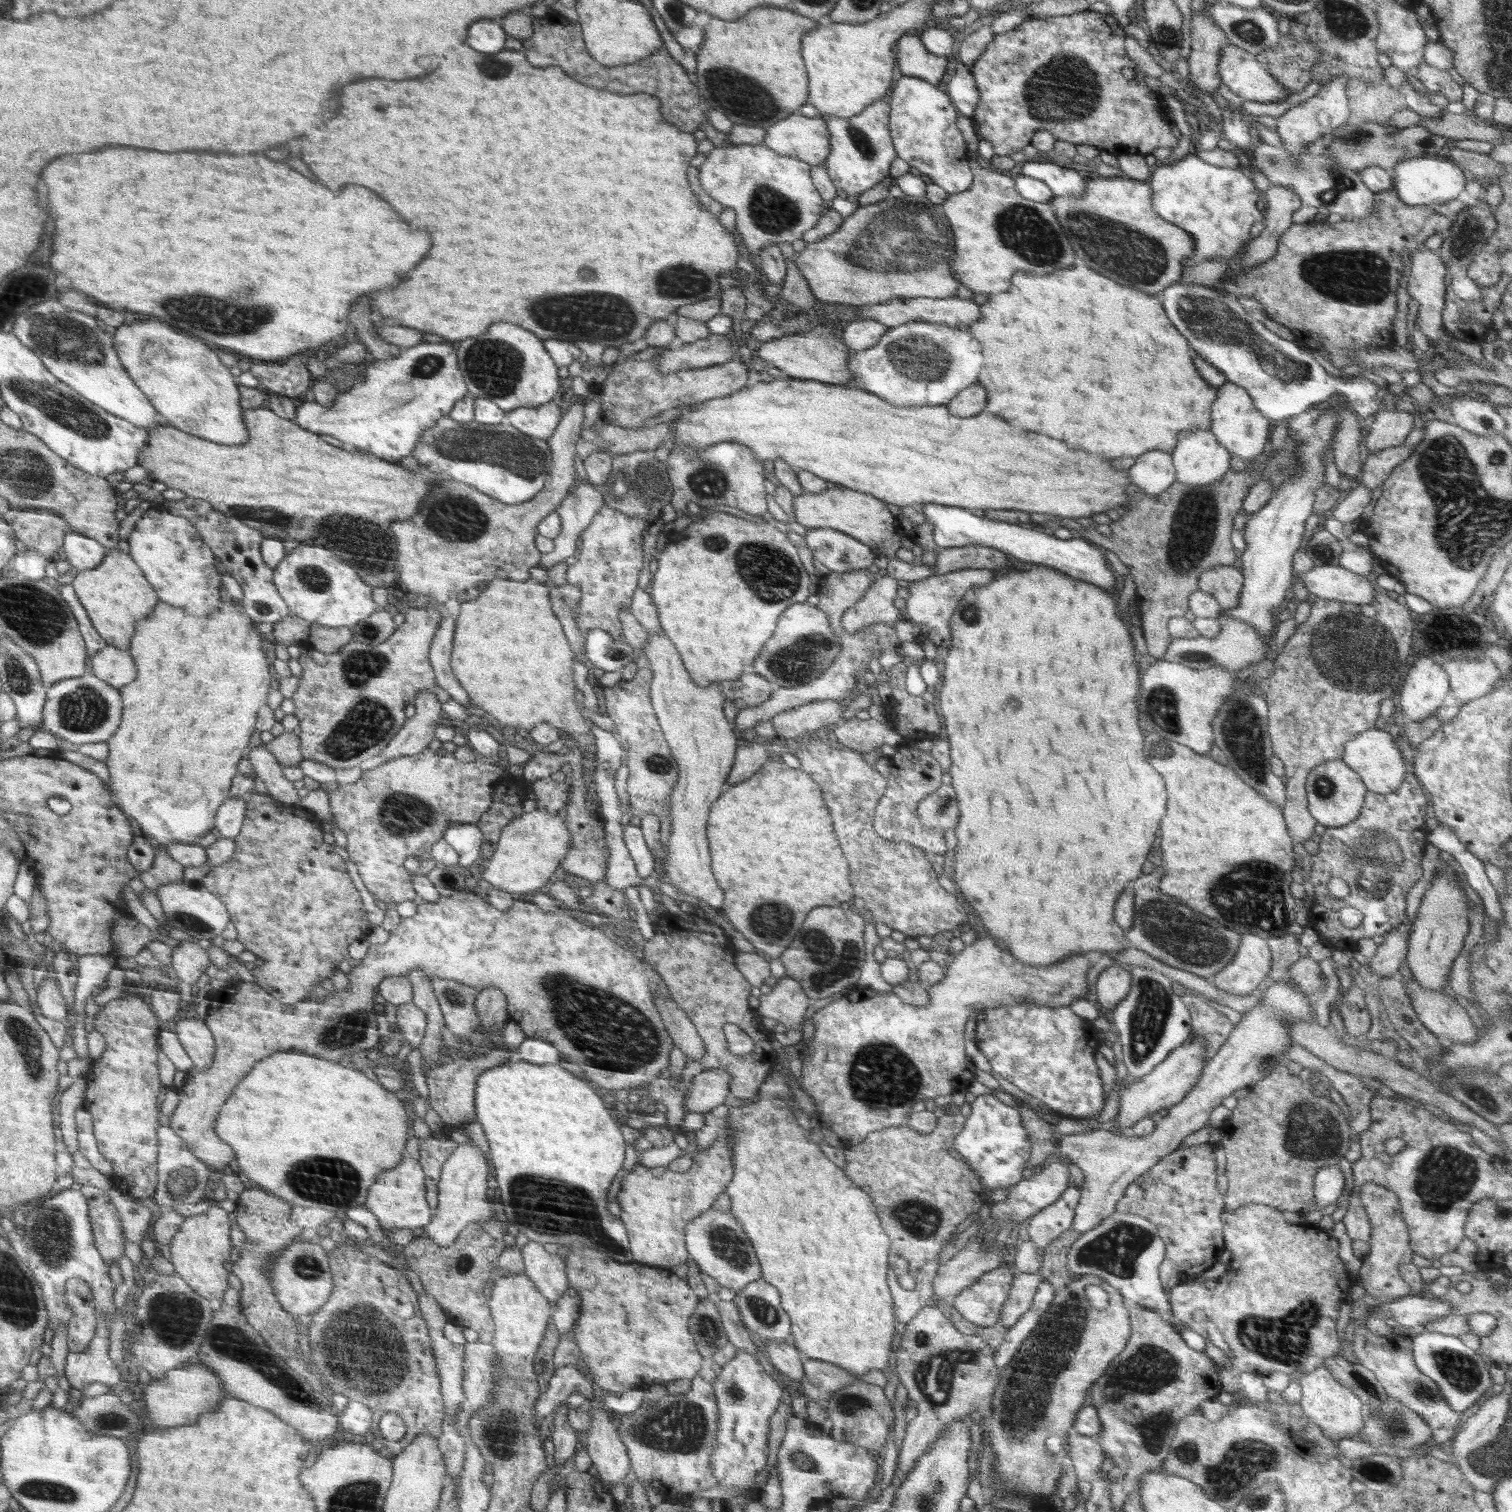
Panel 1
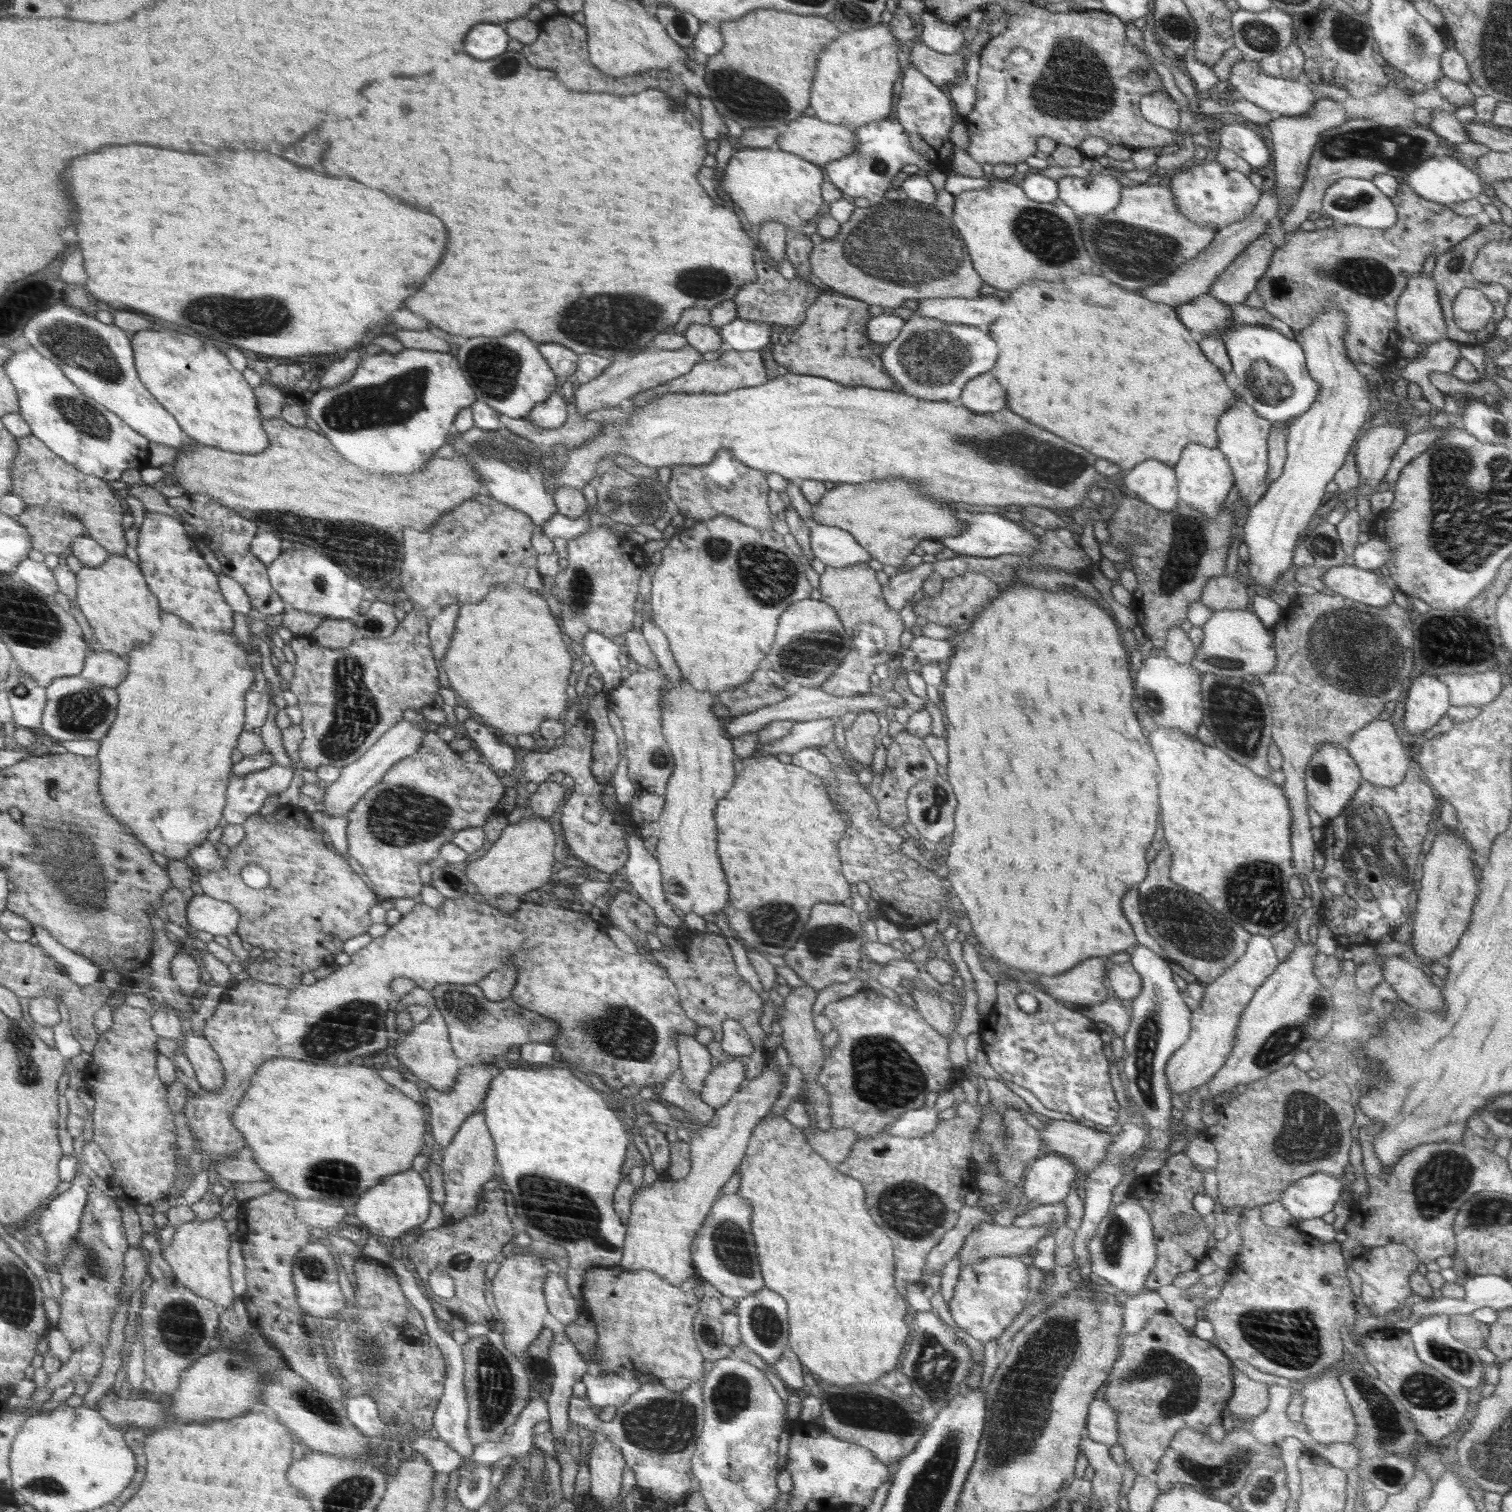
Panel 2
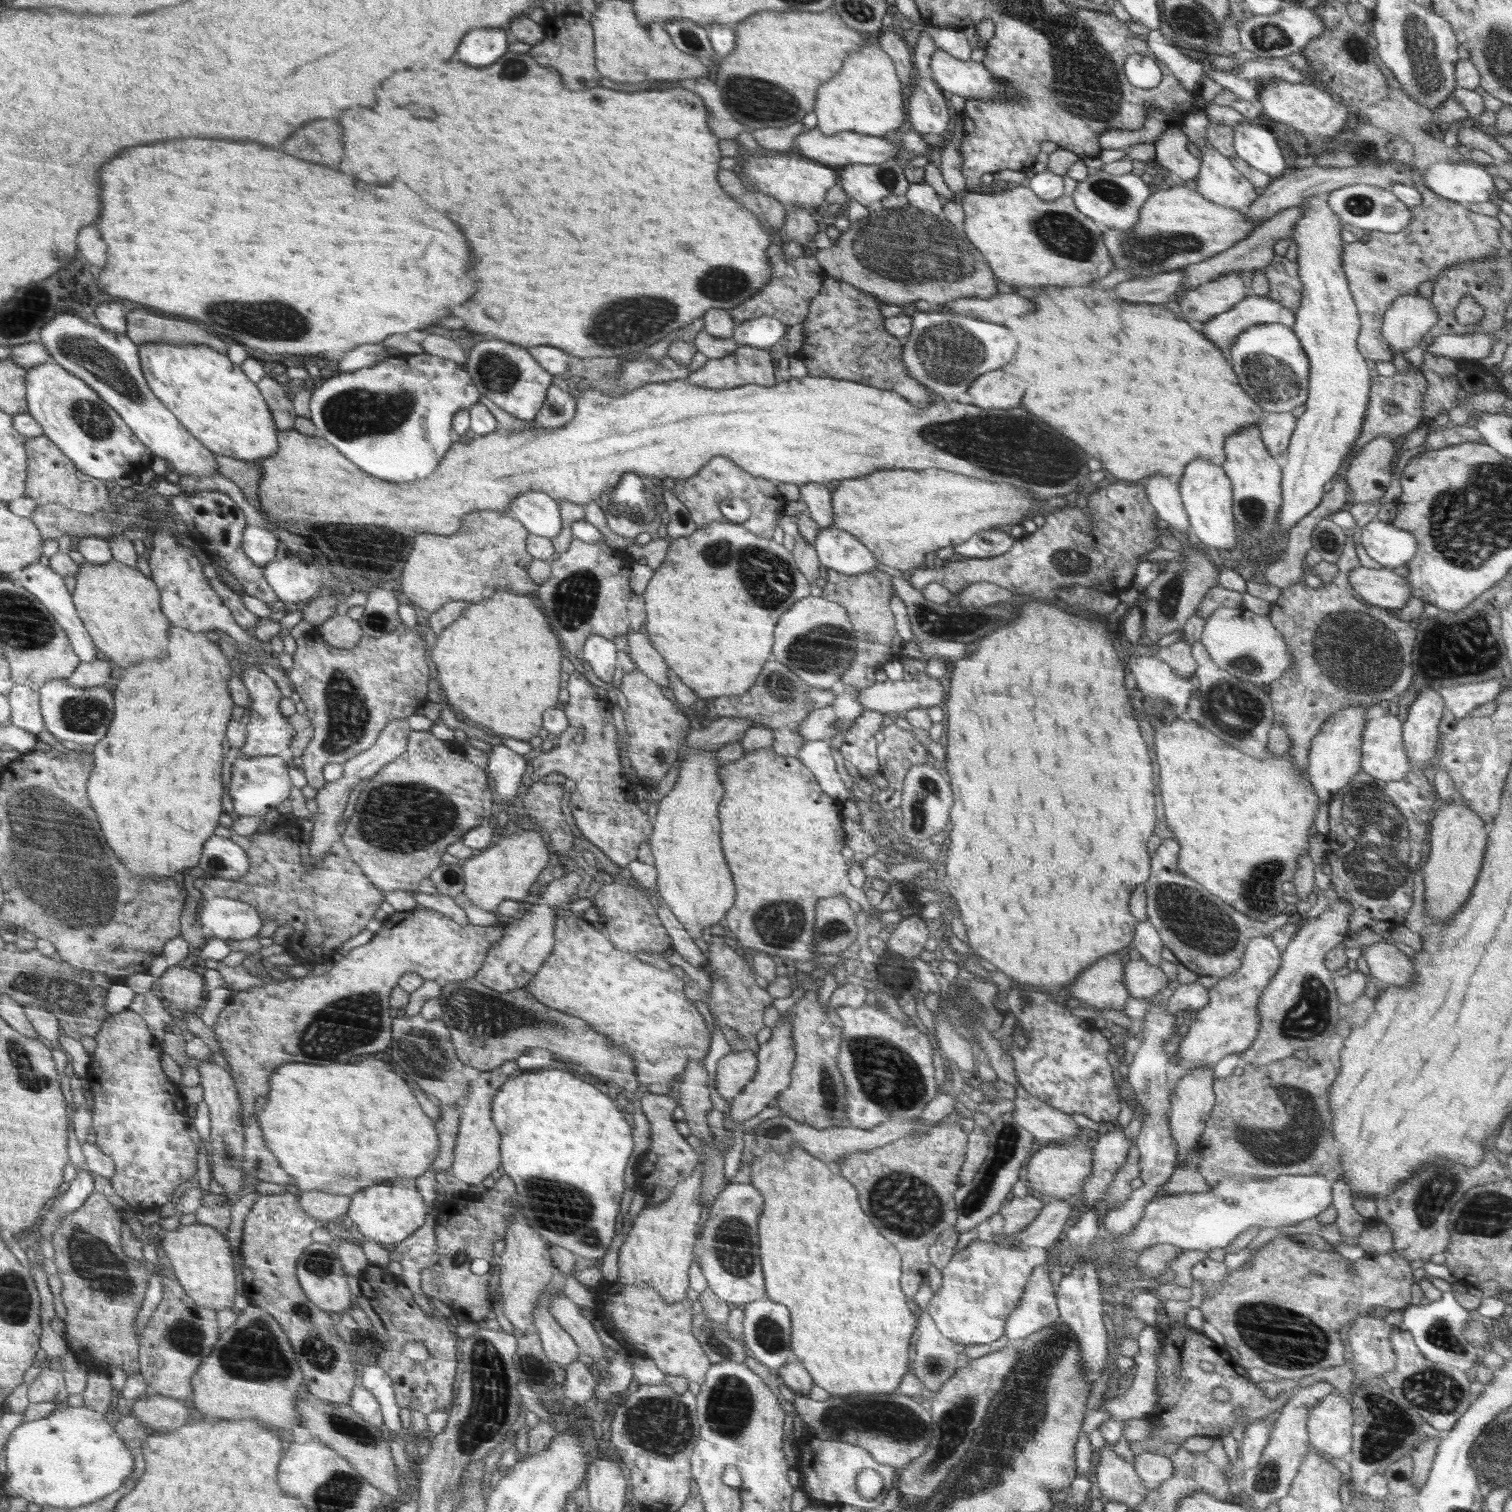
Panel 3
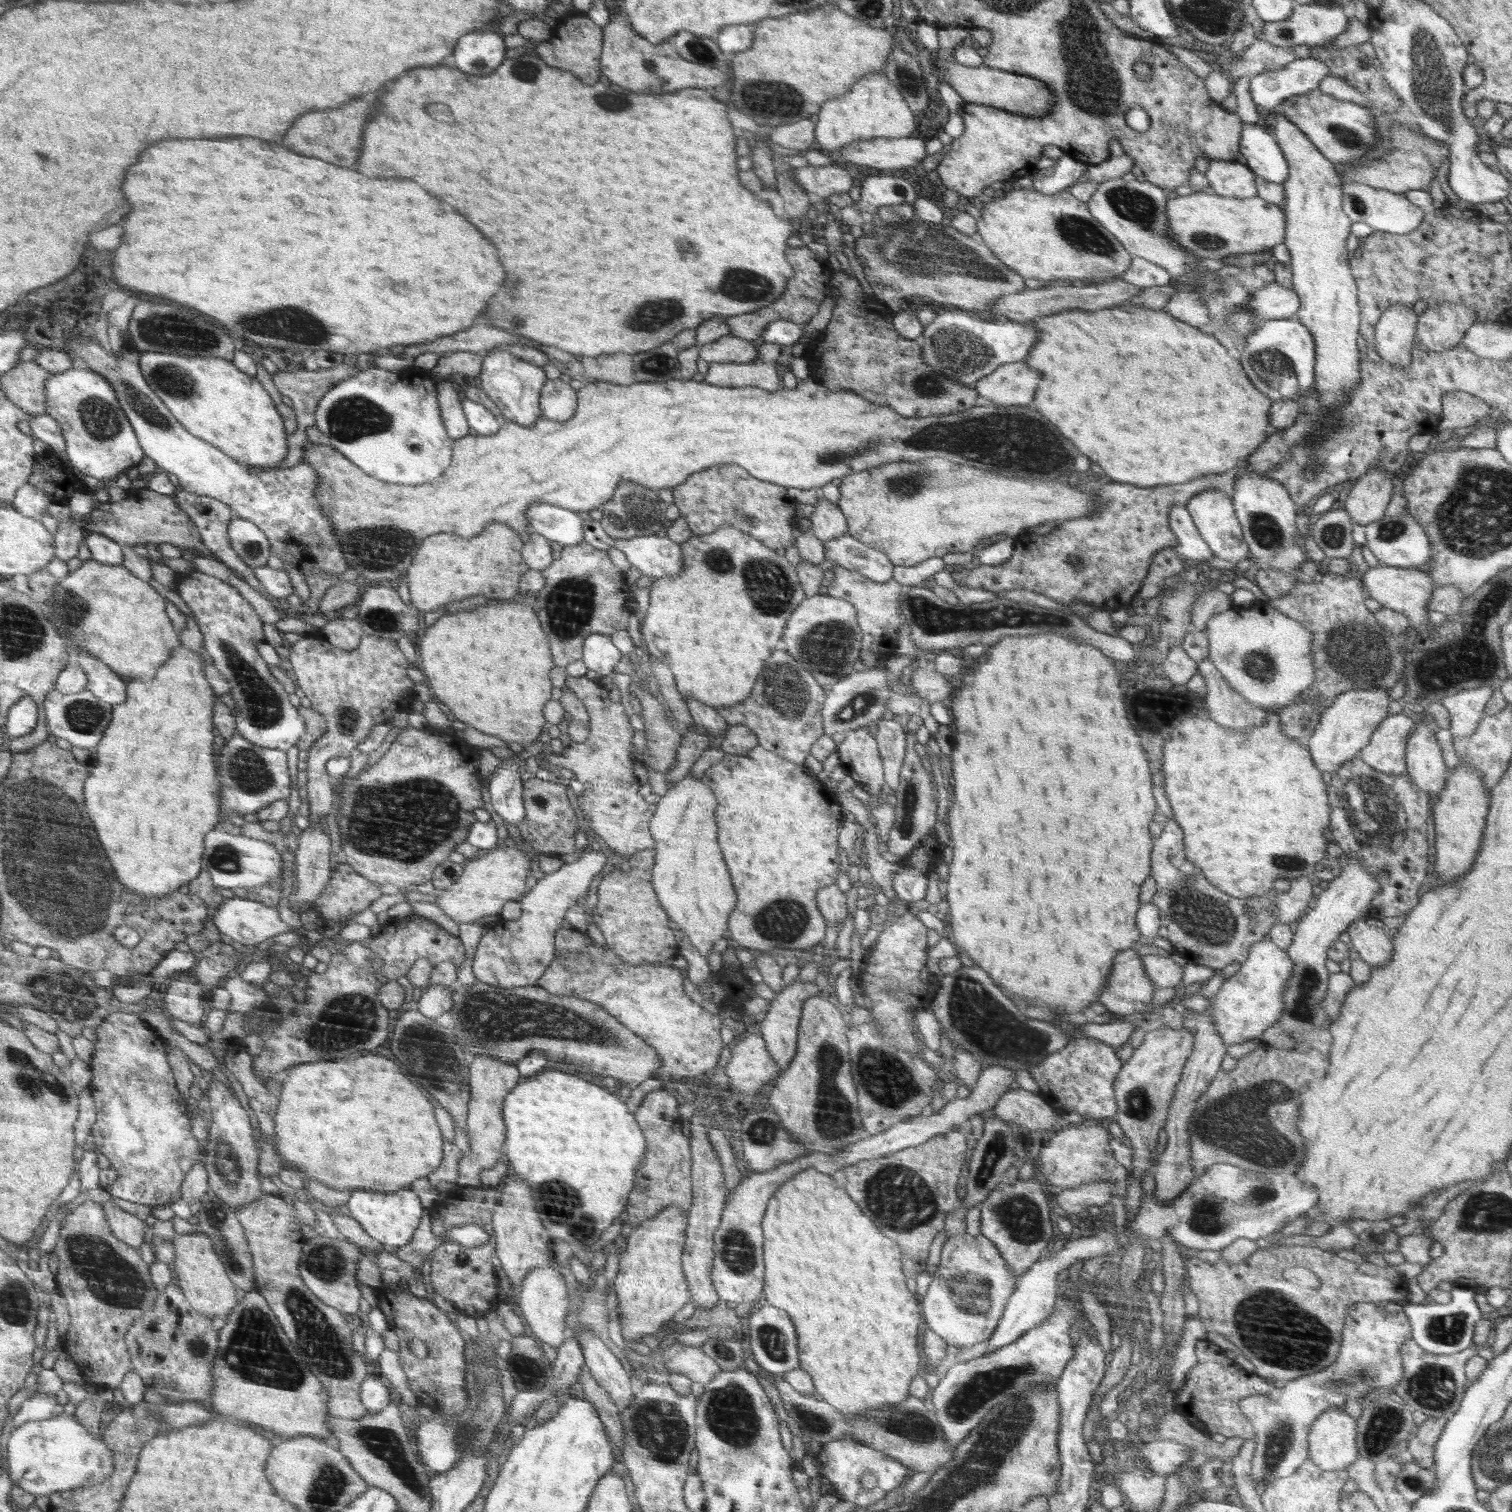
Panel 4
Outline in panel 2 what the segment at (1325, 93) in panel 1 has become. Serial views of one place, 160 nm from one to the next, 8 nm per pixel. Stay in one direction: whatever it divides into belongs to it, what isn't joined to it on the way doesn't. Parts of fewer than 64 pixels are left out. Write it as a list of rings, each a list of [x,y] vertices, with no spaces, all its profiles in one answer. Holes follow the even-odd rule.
[[[1322,97],[1313,104],[1312,113],[1301,117],[1280,116],[1276,120],[1270,120],[1267,123],[1271,132],[1270,149],[1275,160],[1275,189],[1273,191],[1277,194],[1279,202],[1283,204],[1277,216],[1282,218],[1292,207],[1301,186],[1304,184],[1309,160],[1320,135],[1326,130],[1342,124],[1347,119],[1342,102]],[[1262,233],[1231,262],[1206,294],[1232,306],[1246,302],[1266,272],[1275,249],[1268,235]]]

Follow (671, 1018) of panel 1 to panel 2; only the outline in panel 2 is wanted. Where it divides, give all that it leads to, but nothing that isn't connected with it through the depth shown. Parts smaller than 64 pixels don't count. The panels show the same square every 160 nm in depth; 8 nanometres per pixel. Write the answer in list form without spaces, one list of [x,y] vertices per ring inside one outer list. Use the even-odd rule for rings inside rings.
[[[682,1033],[678,1039],[681,1073],[685,1083],[699,1096],[706,1077],[715,1065],[713,1055],[694,1037]]]

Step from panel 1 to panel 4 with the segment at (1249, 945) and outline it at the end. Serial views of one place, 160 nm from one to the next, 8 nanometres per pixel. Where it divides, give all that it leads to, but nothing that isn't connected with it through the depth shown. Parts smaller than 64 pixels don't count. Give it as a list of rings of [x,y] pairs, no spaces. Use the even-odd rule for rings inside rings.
[[[1264,938],[1249,948],[1247,959],[1234,976],[1222,983],[1211,1007],[1207,1008],[1226,1047],[1259,1039],[1269,1026],[1276,1024],[1284,1008],[1283,994],[1293,968],[1293,960],[1270,938]]]

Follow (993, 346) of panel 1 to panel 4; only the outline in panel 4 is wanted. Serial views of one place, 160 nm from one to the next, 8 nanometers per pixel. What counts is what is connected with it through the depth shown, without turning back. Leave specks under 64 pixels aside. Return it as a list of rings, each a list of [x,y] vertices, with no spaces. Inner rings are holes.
[[[1127,304],[1112,310],[1094,310],[1094,312],[1068,310],[1054,316],[1036,318],[1032,324],[1038,326],[1038,332],[1042,334],[1042,342],[1034,346],[1034,354],[1030,354],[1026,362],[1030,362],[1030,366],[1046,374],[1046,382],[1042,384],[1042,390],[1038,390],[1038,398],[1034,398],[1034,404],[1036,406],[1040,404],[1042,414],[1046,414],[1046,418],[1050,418],[1050,422],[1054,422],[1054,426],[1058,426],[1066,434],[1066,438],[1070,438],[1070,442],[1074,442],[1074,446],[1082,450],[1084,456],[1092,458],[1100,468],[1104,468],[1103,478],[1106,476],[1106,479],[1112,482],[1130,483],[1137,487],[1177,485],[1198,475],[1224,473],[1234,469],[1240,459],[1246,460],[1268,438],[1265,430],[1270,426],[1270,407],[1273,401],[1249,381],[1242,365],[1229,356],[1226,348],[1220,345],[1217,333],[1212,329],[1201,329],[1180,322],[1165,310],[1152,311]]]

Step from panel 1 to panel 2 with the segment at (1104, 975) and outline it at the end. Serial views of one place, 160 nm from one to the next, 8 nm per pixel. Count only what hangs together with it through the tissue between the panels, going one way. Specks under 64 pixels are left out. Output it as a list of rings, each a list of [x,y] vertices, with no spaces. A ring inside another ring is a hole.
[[[1130,961],[1109,970],[1106,982],[1112,996],[1127,1003],[1131,1002],[1142,988],[1142,977]]]

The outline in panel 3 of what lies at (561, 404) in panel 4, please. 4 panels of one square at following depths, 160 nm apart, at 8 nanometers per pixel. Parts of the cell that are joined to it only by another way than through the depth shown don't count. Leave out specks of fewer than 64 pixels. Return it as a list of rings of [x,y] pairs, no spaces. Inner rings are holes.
[[[554,385],[550,386],[548,399],[544,402],[540,413],[534,420],[544,428],[561,428],[572,421],[576,410],[577,401],[572,398],[571,394]]]

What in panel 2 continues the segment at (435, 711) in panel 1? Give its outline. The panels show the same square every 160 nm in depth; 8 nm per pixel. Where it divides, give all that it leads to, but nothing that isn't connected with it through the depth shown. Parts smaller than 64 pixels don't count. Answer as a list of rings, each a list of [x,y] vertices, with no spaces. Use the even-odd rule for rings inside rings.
[[[424,718],[425,723],[412,723],[402,719],[397,722],[388,732],[377,741],[368,752],[364,753],[357,762],[347,764],[342,768],[340,777],[334,782],[325,784],[324,797],[322,797],[321,808],[327,815],[335,816],[335,812],[345,812],[352,809],[364,797],[370,788],[376,786],[382,780],[392,766],[404,758],[412,756],[423,742],[425,734],[430,730],[427,727],[428,718]]]

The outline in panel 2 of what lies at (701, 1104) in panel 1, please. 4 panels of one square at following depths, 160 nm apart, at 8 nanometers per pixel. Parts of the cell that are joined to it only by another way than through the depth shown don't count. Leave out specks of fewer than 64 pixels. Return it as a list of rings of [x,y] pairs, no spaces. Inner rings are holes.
[[[739,1059],[715,1063],[704,1082],[699,1097],[714,1109],[724,1106],[740,1089],[747,1077],[747,1067]]]

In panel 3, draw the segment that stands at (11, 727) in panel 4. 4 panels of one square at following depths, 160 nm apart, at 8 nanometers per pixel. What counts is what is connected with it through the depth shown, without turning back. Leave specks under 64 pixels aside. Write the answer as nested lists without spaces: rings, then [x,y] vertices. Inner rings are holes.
[[[15,683],[8,695],[13,708],[11,724],[25,728],[34,734],[47,730],[40,691],[28,685]]]

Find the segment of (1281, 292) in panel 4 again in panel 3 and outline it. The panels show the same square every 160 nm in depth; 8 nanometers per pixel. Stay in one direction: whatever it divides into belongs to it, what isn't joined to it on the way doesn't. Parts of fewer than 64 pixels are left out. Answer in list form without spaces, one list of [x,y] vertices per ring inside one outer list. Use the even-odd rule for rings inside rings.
[[[1248,293],[1244,300],[1232,309],[1214,315],[1212,320],[1201,324],[1198,329],[1222,353],[1234,344],[1233,339],[1251,326],[1279,323],[1288,328],[1295,324],[1296,314],[1282,307],[1269,296],[1262,297]]]

